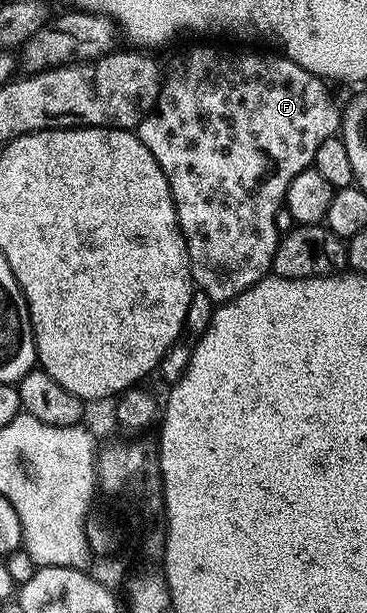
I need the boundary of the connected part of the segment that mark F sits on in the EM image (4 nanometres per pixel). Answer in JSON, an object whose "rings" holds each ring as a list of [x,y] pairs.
{"rings":[[[195,47],[175,67],[172,75],[164,78],[155,108],[139,122],[137,134],[140,141],[153,153],[161,165],[175,202],[175,212],[179,218],[179,227],[187,242],[187,252],[191,262],[191,277],[194,286],[204,291],[211,302],[218,305],[237,297],[257,281],[261,281],[272,270],[271,262],[275,256],[275,246],[279,244],[281,231],[275,228],[275,214],[284,206],[287,189],[293,177],[308,170],[314,164],[315,154],[321,141],[332,138],[341,127],[341,107],[336,96],[327,92],[328,84],[311,71],[297,65],[282,53],[262,55],[259,51],[226,51],[223,47]]]}

